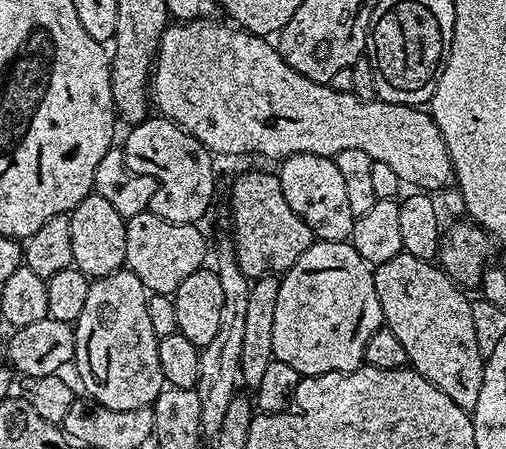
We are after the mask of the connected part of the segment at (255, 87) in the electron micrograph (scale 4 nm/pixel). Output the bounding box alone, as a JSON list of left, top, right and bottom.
[149,18,455,194]

